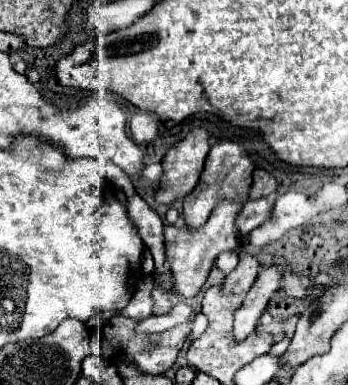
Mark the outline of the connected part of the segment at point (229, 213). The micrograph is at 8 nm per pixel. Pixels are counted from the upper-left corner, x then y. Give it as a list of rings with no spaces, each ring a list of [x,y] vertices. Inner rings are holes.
[[[233,199],[219,201],[217,207],[213,209],[211,217],[207,219],[207,223],[199,229],[181,229],[179,231],[177,225],[165,225],[167,261],[171,265],[173,283],[179,293],[183,293],[185,297],[193,297],[195,293],[199,293],[217,255],[221,251],[235,251],[235,247],[239,247],[239,233],[237,233],[235,221],[237,221],[237,215],[243,209],[243,205],[245,205],[245,201],[233,201]]]

